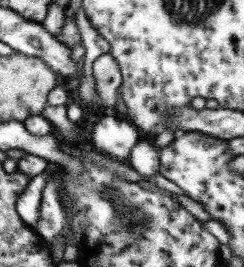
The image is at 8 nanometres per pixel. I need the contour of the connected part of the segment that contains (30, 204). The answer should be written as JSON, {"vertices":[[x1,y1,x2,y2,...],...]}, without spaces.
{"vertices":[[42,171,33,177,28,182,25,190,19,195,18,201,16,202,17,214,31,228,39,222,42,192,49,176,49,172]]}

